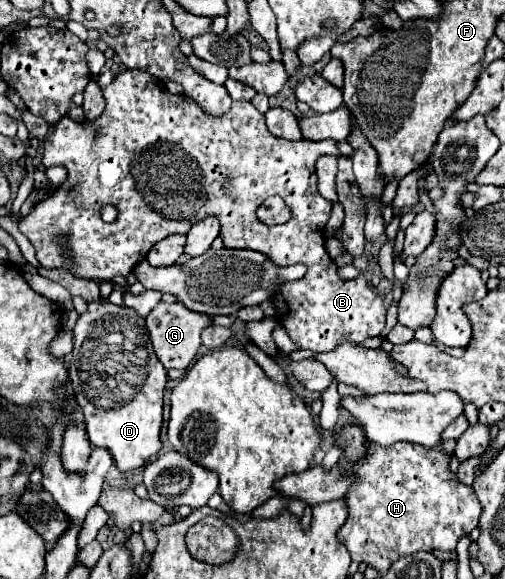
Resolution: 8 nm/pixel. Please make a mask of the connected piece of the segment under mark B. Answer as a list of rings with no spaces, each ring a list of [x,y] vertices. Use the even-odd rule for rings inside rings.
[[[131,69],[121,71],[121,73],[113,79],[113,83],[109,83],[109,85],[103,89],[103,95],[105,95],[107,107],[105,107],[103,115],[101,115],[97,121],[93,121],[93,123],[77,123],[77,121],[73,121],[73,119],[69,119],[69,117],[65,115],[65,117],[61,117],[61,119],[53,125],[51,133],[49,133],[47,139],[43,141],[43,149],[45,149],[45,153],[43,153],[43,163],[45,163],[45,167],[63,165],[63,167],[67,167],[67,171],[69,171],[67,181],[65,181],[59,189],[55,189],[55,193],[49,195],[49,199],[41,201],[41,205],[35,205],[35,207],[31,209],[31,213],[19,221],[19,231],[31,241],[31,245],[35,247],[35,257],[37,257],[37,261],[39,261],[43,267],[49,267],[49,269],[51,269],[51,267],[65,267],[65,269],[69,269],[71,273],[75,273],[77,277],[81,277],[81,279],[93,279],[93,281],[111,281],[115,275],[127,277],[127,275],[129,275],[129,269],[133,269],[133,265],[137,265],[137,261],[141,261],[141,257],[145,257],[145,255],[149,253],[149,249],[151,249],[157,241],[161,241],[161,239],[165,239],[165,237],[169,237],[169,235],[175,235],[175,233],[181,233],[181,235],[183,235],[183,233],[187,233],[197,221],[201,221],[205,215],[215,215],[215,217],[221,221],[221,239],[223,239],[223,245],[225,245],[227,249],[251,249],[251,251],[259,251],[259,253],[263,253],[273,265],[279,265],[279,267],[287,267],[287,265],[293,265],[293,263],[303,263],[303,265],[307,265],[307,273],[305,273],[303,279],[299,279],[299,281],[289,281],[289,283],[281,283],[281,285],[277,287],[275,295],[273,295],[273,303],[275,303],[275,311],[277,311],[277,313],[275,313],[275,319],[287,329],[287,333],[291,335],[291,339],[293,339],[299,347],[303,347],[303,349],[313,349],[313,351],[317,351],[317,353],[327,353],[327,351],[337,349],[339,343],[341,343],[343,339],[361,343],[361,341],[365,341],[365,339],[375,337],[375,335],[381,333],[381,329],[385,327],[385,305],[383,305],[381,295],[375,293],[375,291],[369,287],[369,283],[367,283],[367,279],[365,279],[363,275],[359,275],[359,277],[355,277],[355,279],[341,279],[339,273],[337,273],[335,261],[333,261],[333,259],[329,257],[329,253],[325,251],[325,233],[323,233],[323,229],[325,229],[325,223],[327,223],[327,219],[329,219],[329,215],[331,215],[331,203],[329,203],[327,199],[323,199],[323,197],[319,195],[319,191],[317,191],[315,161],[317,161],[321,155],[341,155],[339,149],[337,149],[337,143],[333,143],[333,141],[329,141],[329,139],[327,139],[327,141],[307,141],[307,139],[301,139],[301,141],[281,141],[279,137],[273,137],[273,135],[267,131],[263,113],[259,113],[249,101],[233,101],[233,107],[231,107],[229,113],[225,113],[225,115],[219,115],[219,117],[207,115],[191,97],[185,97],[185,95],[171,95],[171,93],[165,89],[165,85],[163,85],[161,81],[157,81],[157,77],[153,77],[153,75],[145,73],[145,71],[131,71]],[[269,195],[279,195],[279,197],[285,201],[285,205],[291,209],[291,219],[289,219],[287,223],[275,225],[275,227],[267,227],[267,225],[263,225],[263,223],[257,219],[255,211],[257,211],[257,207],[259,207]],[[103,205],[113,205],[113,207],[117,207],[119,215],[117,215],[115,223],[105,223],[105,221],[101,219],[99,209],[101,209]],[[59,235],[67,235],[67,237],[69,237],[67,249],[69,249],[71,255],[73,255],[73,263],[67,263],[67,261],[65,261],[65,257],[63,257],[63,247],[57,245],[57,237],[59,237]]]

